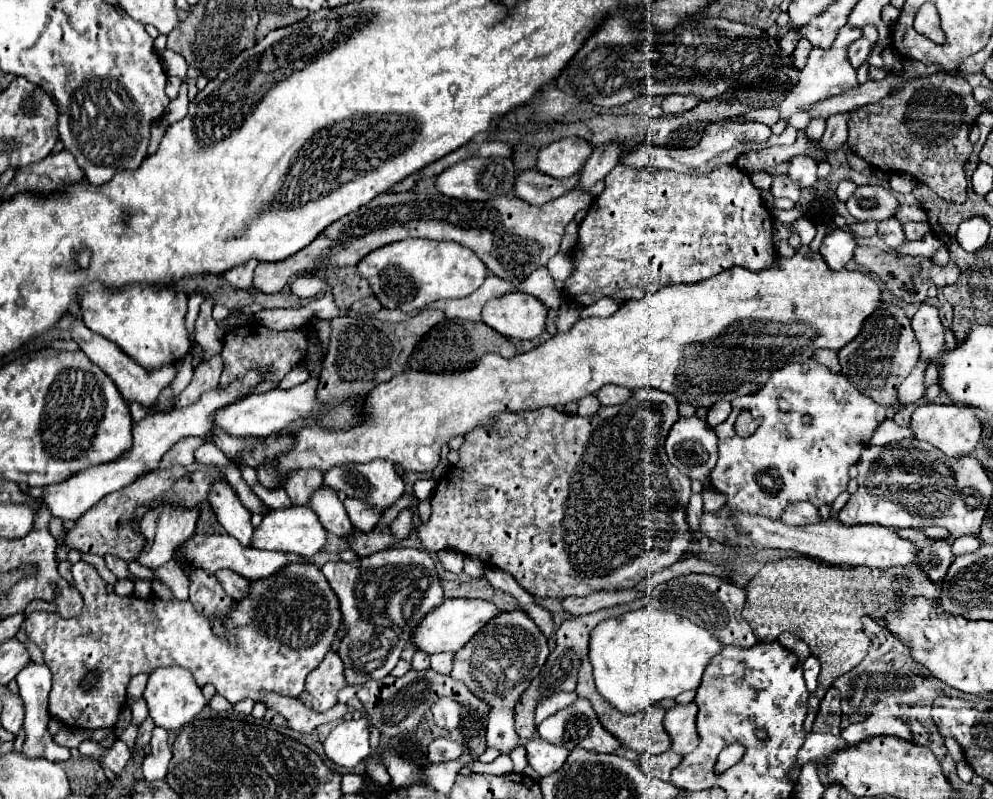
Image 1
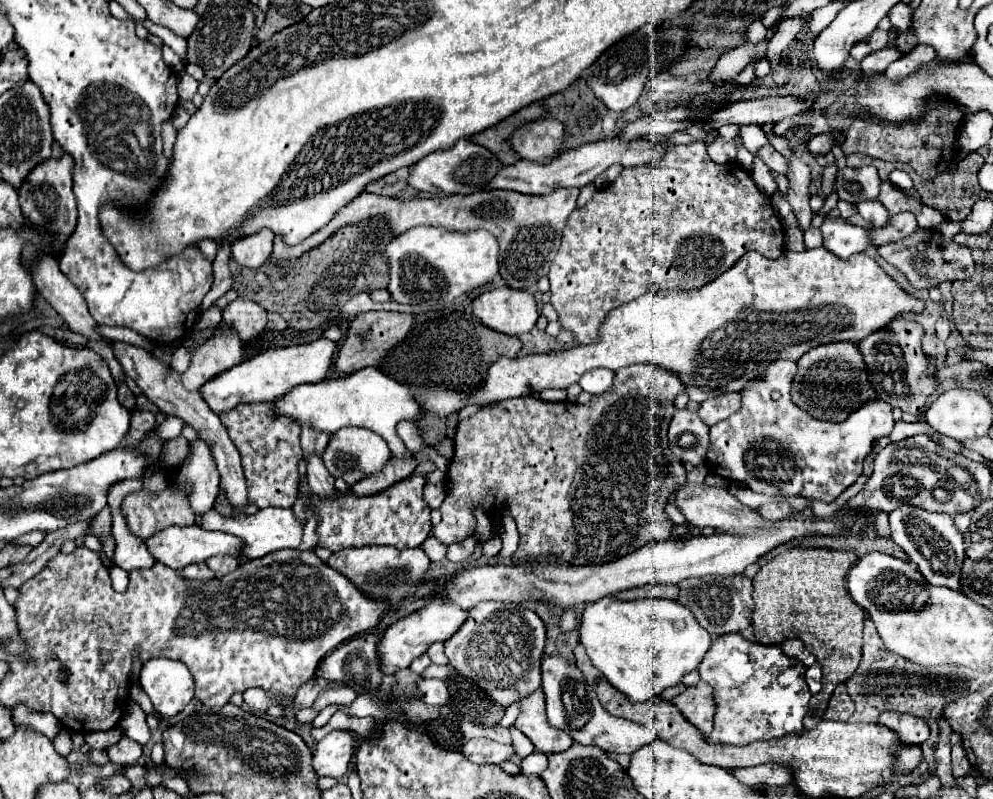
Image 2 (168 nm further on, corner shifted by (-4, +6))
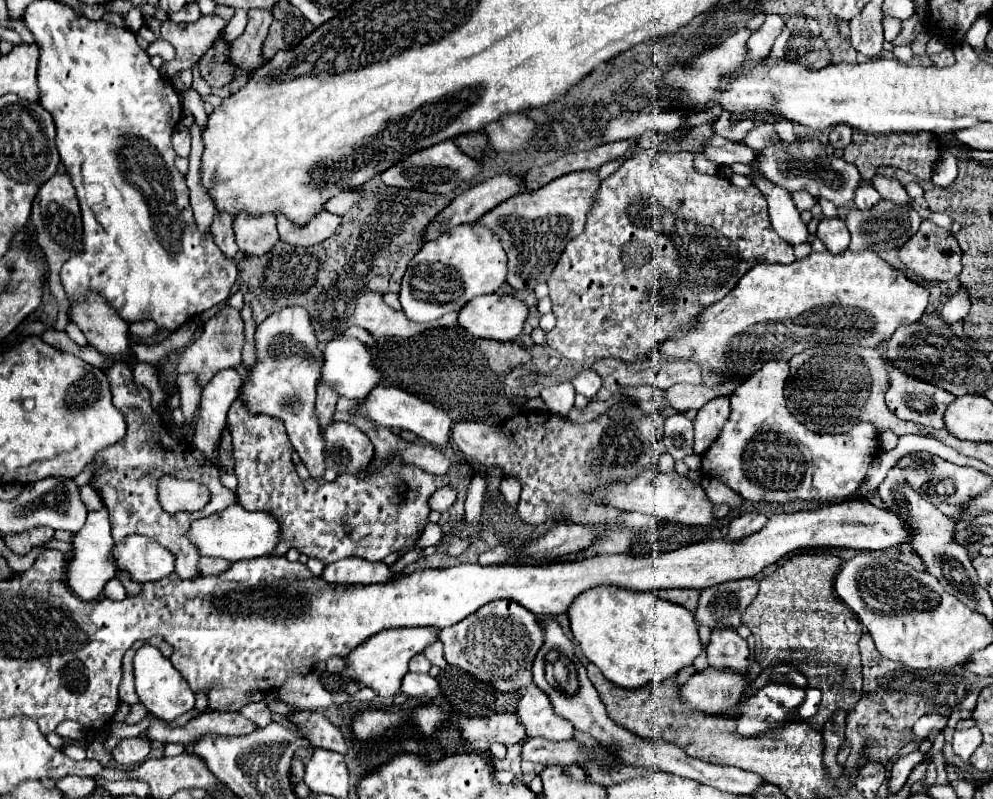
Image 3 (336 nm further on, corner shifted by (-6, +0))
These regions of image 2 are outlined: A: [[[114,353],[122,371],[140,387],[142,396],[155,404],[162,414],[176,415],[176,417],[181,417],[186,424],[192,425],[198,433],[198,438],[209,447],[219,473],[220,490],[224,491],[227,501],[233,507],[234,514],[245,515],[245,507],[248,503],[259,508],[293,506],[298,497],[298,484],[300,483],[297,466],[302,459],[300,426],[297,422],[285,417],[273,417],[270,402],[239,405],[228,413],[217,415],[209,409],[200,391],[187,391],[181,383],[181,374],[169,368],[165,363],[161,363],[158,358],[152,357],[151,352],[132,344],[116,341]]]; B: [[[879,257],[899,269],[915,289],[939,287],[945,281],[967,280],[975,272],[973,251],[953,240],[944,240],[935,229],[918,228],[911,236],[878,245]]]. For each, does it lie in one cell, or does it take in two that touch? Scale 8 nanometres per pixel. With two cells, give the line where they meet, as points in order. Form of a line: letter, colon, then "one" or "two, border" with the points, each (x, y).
A: two, border (219, 415), (220, 422), (239, 453), (240, 465), (246, 484), (247, 500), (249, 502)
B: one

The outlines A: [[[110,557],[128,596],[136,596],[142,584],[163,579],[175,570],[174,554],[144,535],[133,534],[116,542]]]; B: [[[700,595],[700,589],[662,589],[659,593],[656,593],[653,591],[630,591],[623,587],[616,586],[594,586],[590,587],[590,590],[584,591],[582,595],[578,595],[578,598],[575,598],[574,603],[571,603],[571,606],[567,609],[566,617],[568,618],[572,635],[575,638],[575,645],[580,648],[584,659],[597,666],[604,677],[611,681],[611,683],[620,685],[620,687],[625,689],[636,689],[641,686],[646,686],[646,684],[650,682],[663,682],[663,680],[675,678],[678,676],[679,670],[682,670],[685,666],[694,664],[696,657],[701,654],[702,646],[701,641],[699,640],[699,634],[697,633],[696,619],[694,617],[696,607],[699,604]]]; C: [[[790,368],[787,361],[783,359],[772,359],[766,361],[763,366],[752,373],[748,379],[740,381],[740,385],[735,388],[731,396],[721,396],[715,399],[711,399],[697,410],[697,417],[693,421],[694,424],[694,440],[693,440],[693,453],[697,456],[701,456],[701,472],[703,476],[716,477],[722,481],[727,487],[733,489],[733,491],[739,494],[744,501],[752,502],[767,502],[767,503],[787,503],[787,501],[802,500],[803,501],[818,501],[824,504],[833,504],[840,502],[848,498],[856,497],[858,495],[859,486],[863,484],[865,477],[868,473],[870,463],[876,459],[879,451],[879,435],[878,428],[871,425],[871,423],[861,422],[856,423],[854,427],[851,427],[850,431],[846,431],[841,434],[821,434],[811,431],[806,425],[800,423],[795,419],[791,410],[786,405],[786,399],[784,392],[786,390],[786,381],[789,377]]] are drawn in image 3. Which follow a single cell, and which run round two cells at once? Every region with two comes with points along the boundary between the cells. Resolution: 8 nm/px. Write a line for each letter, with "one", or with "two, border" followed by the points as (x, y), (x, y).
A: two, border (117, 573), (123, 571), (132, 581), (140, 585)
B: two, border (658, 594), (687, 608), (693, 614)
C: two, border (729, 396), (729, 414), (717, 436), (701, 456)

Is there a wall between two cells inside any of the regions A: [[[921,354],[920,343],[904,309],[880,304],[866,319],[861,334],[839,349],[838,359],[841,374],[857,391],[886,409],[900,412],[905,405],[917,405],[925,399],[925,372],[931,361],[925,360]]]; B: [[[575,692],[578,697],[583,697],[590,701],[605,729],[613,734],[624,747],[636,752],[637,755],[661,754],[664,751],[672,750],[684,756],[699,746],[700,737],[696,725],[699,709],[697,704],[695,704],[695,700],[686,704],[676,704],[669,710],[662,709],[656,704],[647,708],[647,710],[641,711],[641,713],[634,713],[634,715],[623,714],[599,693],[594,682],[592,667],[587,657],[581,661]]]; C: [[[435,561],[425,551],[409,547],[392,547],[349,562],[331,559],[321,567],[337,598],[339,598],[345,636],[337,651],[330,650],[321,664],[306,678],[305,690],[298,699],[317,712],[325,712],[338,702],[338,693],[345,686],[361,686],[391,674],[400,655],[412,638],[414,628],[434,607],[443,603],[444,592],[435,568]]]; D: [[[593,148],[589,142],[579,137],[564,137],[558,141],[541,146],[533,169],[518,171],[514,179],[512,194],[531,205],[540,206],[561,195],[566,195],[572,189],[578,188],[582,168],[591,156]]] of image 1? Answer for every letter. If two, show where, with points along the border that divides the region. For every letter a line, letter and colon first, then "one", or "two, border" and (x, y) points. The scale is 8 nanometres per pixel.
A: two, border (921, 355), (914, 367), (897, 386), (897, 398), (904, 405)
B: two, border (666, 710), (663, 725), (670, 739), (670, 749)
C: two, border (336, 651), (342, 663), (342, 675), (347, 685)
D: two, border (534, 168), (557, 178), (564, 178), (581, 170)

